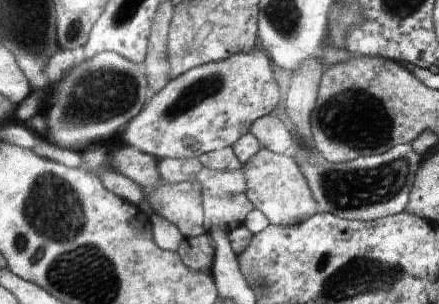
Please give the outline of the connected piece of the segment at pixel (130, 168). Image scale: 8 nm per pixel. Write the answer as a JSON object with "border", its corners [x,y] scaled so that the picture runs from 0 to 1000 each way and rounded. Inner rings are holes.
{"border":[[[262,474],[255,510],[257,563],[294,582],[319,615],[328,635],[328,658],[349,681],[351,704],[369,704],[387,734],[405,747],[421,783],[449,783],[467,766],[462,743],[462,674],[467,638],[460,635],[451,599],[405,599],[401,605],[371,605],[360,569],[360,526],[342,507],[328,503],[308,484]]]}

